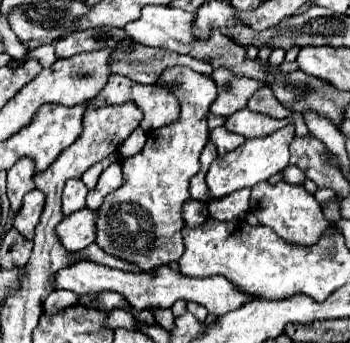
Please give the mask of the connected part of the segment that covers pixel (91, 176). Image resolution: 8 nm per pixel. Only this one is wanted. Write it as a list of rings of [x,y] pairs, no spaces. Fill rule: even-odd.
[[[112,154],[108,158],[96,163],[90,167],[83,175],[82,181],[86,184],[89,190],[93,190],[97,184],[98,178],[102,171],[106,169],[111,163],[119,160],[117,154]],[[117,157],[117,158],[116,158]]]

